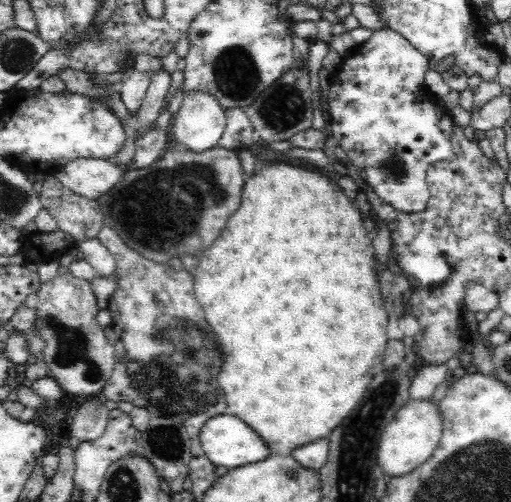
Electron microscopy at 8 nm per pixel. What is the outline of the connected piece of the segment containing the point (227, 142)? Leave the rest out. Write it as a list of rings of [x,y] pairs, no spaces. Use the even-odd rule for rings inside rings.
[[[231,107],[225,110],[225,115],[225,131],[218,145],[228,150],[247,149],[255,142],[256,134],[245,110],[240,107]]]

